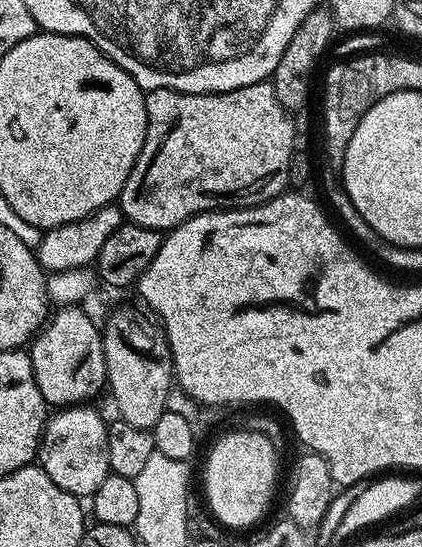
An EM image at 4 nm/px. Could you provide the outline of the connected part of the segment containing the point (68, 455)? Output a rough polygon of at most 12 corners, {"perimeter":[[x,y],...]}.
{"perimeter":[[89,405],[48,418],[40,466],[92,496],[110,474],[107,423]]}

